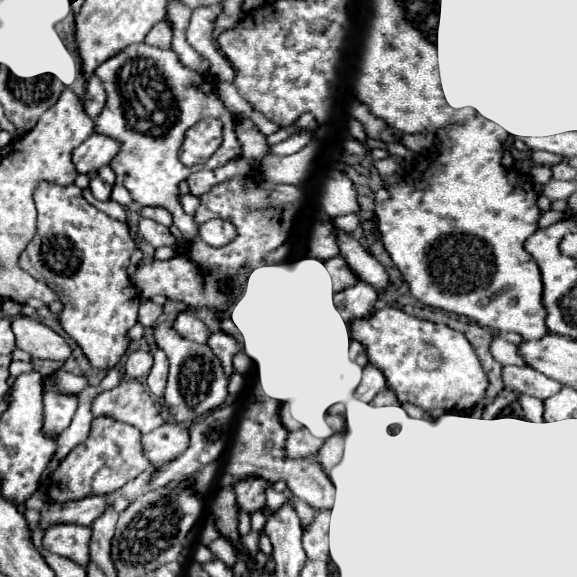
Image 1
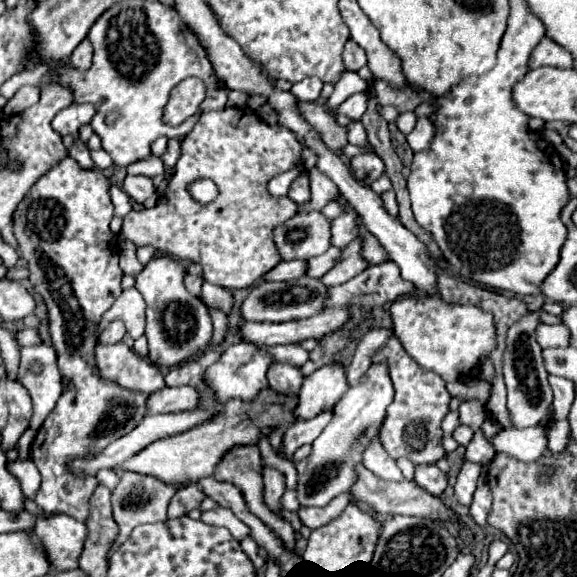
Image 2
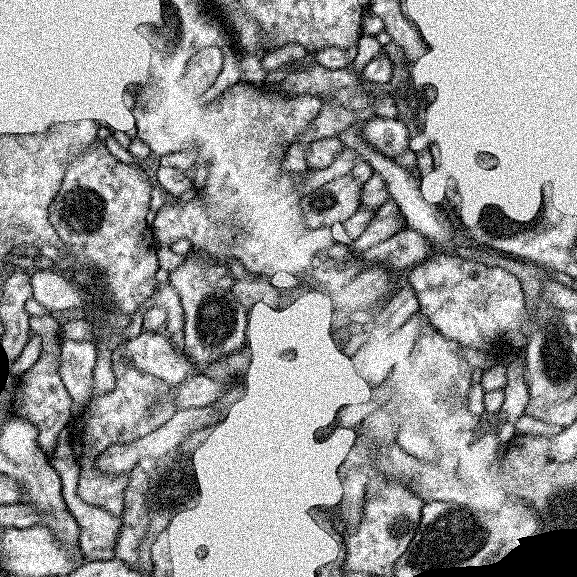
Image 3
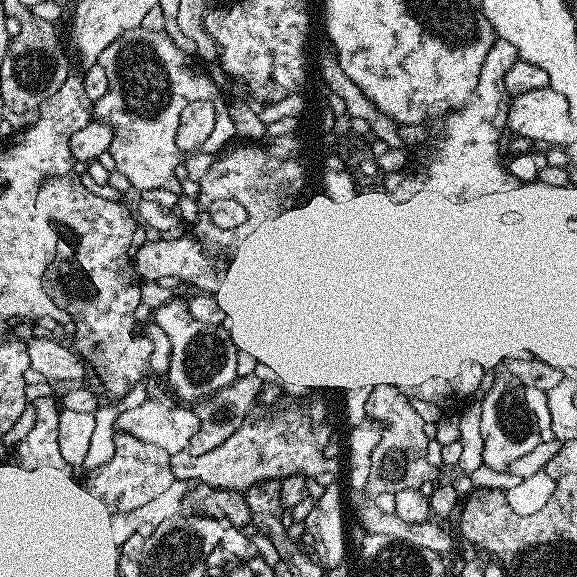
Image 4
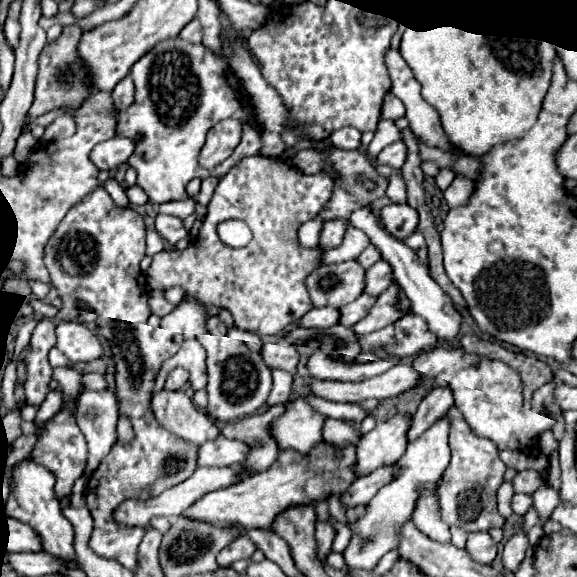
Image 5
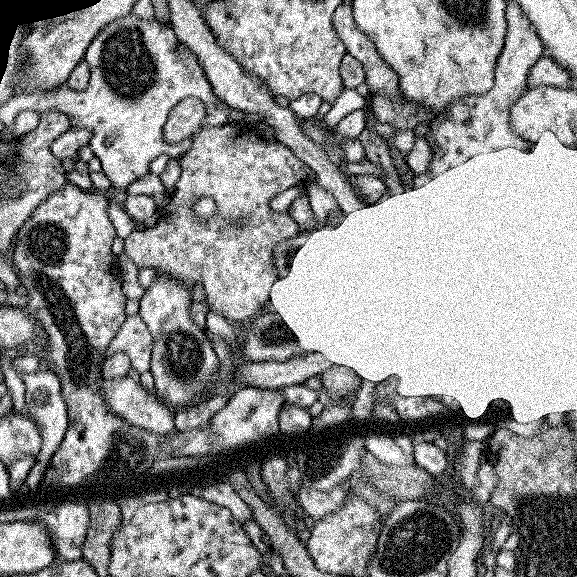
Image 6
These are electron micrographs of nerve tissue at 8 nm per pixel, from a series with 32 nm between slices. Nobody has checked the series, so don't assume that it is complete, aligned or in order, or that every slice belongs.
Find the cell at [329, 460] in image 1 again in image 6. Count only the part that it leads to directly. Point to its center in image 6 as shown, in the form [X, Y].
[380, 444]

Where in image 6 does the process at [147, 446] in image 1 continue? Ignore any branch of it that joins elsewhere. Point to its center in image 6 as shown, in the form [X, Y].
[252, 419]

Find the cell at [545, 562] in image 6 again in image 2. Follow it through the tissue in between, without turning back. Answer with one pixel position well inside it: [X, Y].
[557, 532]

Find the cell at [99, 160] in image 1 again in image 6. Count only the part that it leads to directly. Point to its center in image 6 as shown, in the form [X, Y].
[66, 148]

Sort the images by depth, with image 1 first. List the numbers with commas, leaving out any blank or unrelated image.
1, 4, 3, 5, 2, 6

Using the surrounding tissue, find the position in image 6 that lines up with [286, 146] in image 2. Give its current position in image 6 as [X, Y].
[286, 163]

